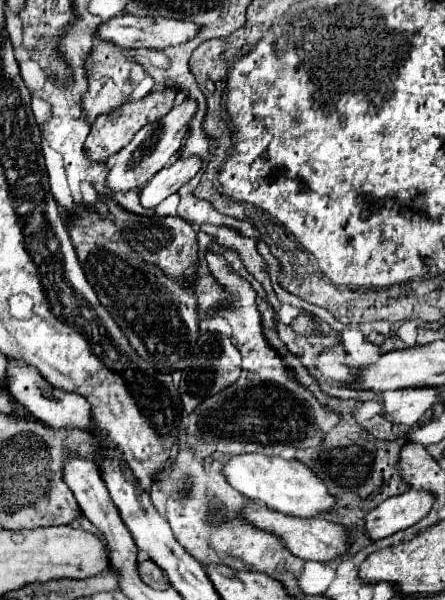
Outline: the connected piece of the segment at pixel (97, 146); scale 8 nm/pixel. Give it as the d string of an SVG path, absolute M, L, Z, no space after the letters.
M156 89L152 93L148 93L146 97L138 99L138 101L128 101L124 105L124 109L120 109L120 113L112 113L112 117L98 117L90 129L90 135L84 141L84 153L88 155L88 159L96 161L96 163L104 163L108 161L112 155L116 155L116 151L124 145L128 145L128 141L132 141L132 137L148 123L154 123L158 119L162 119L174 103L176 91L170 89Z

